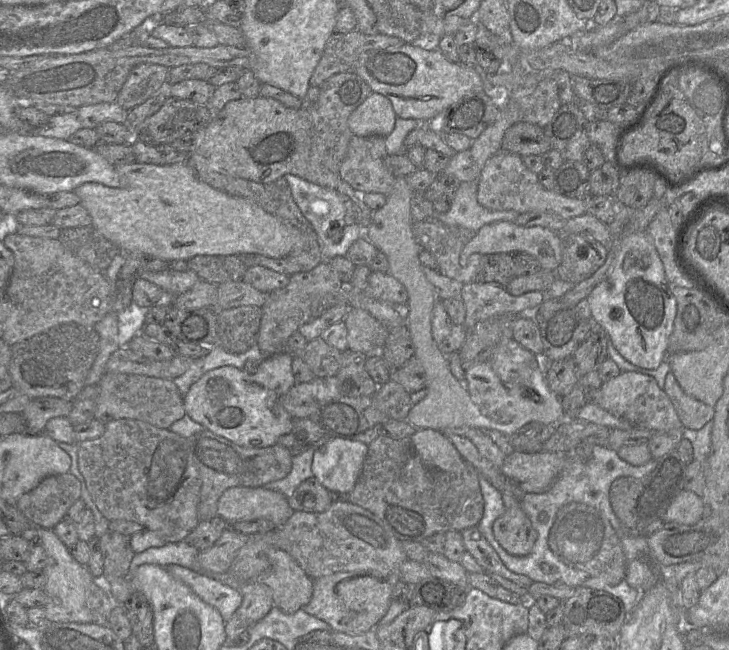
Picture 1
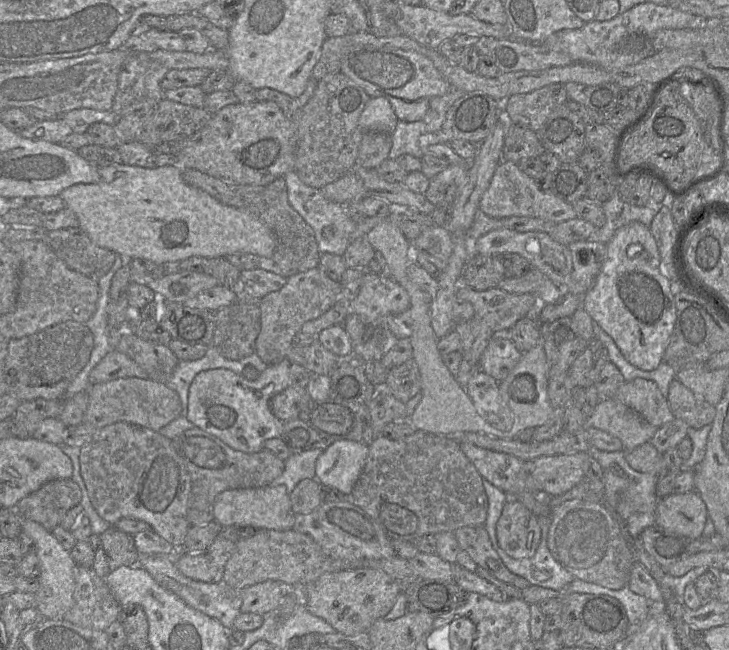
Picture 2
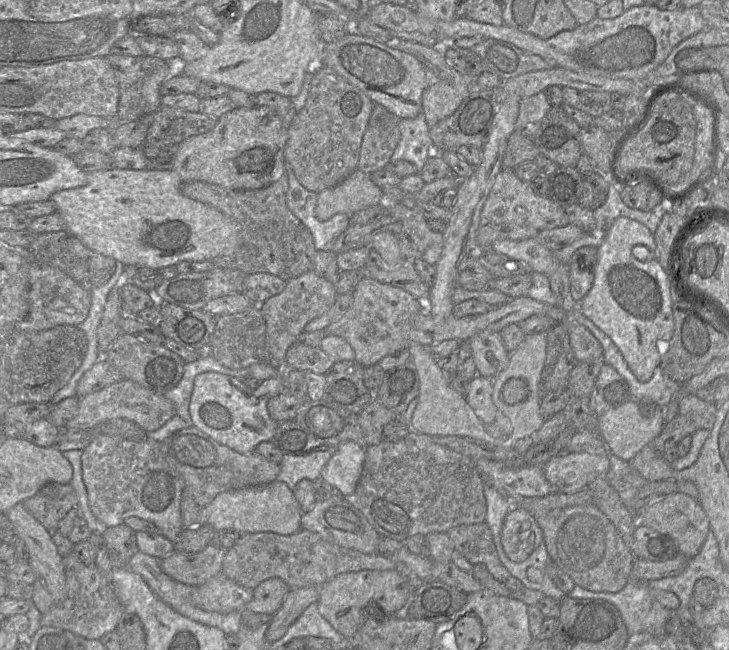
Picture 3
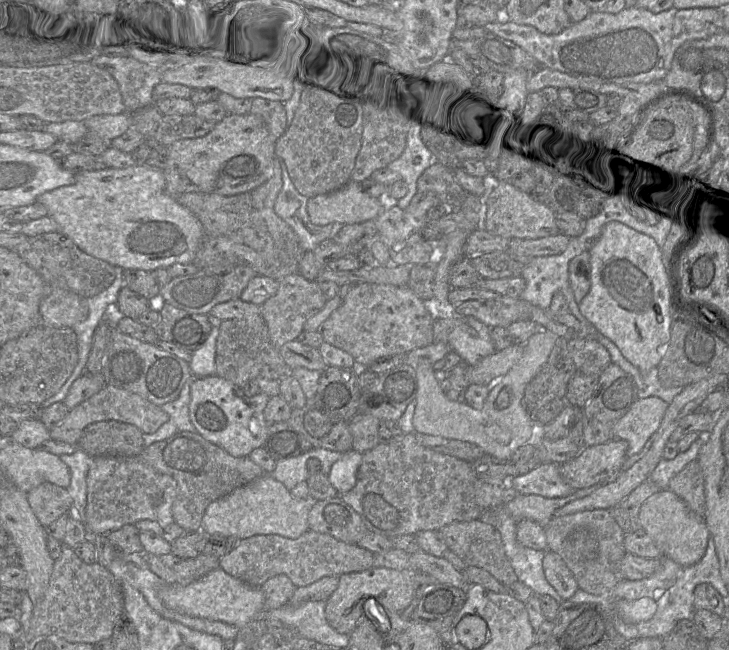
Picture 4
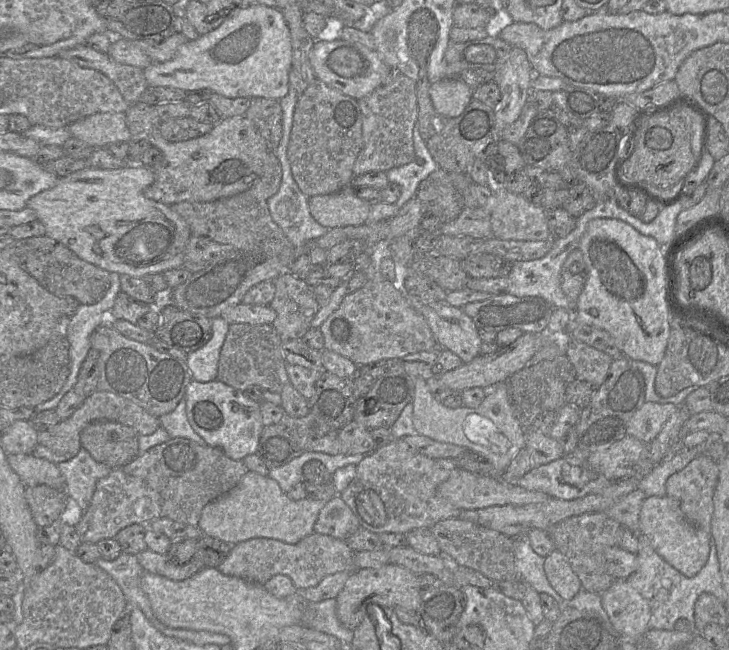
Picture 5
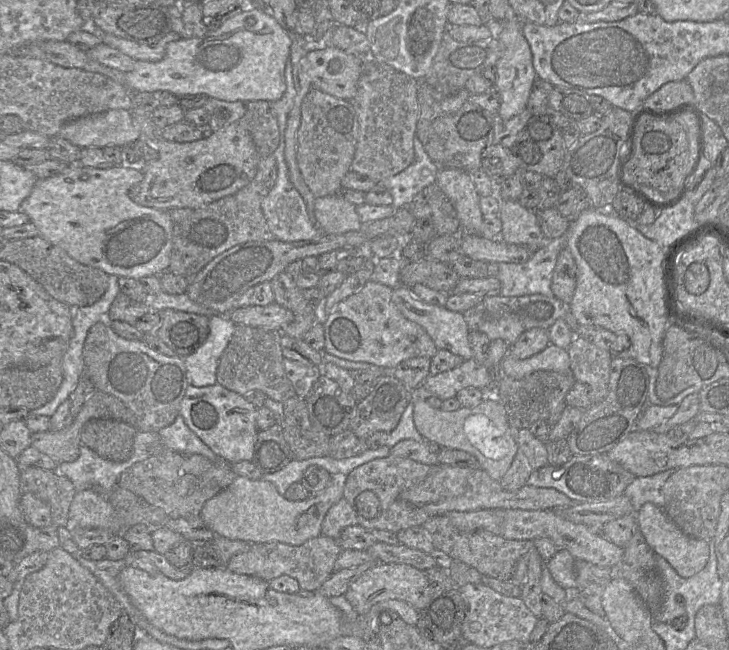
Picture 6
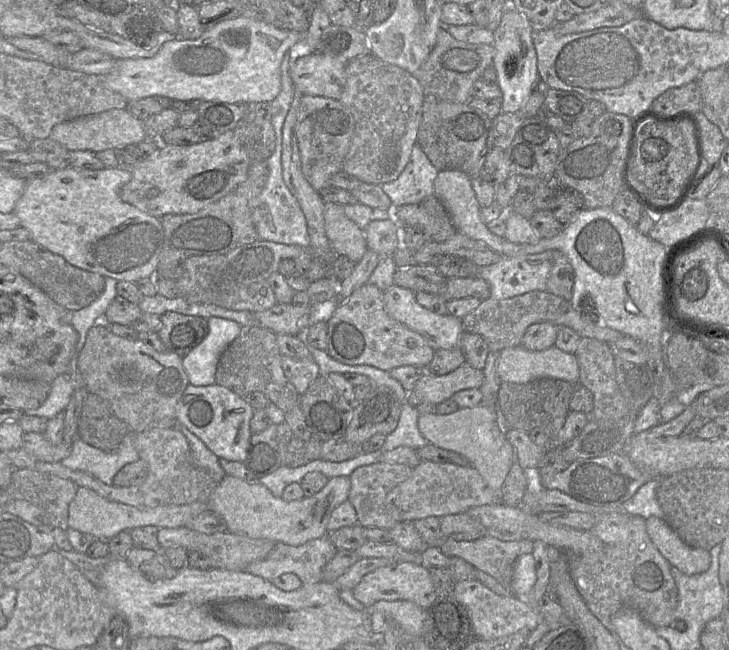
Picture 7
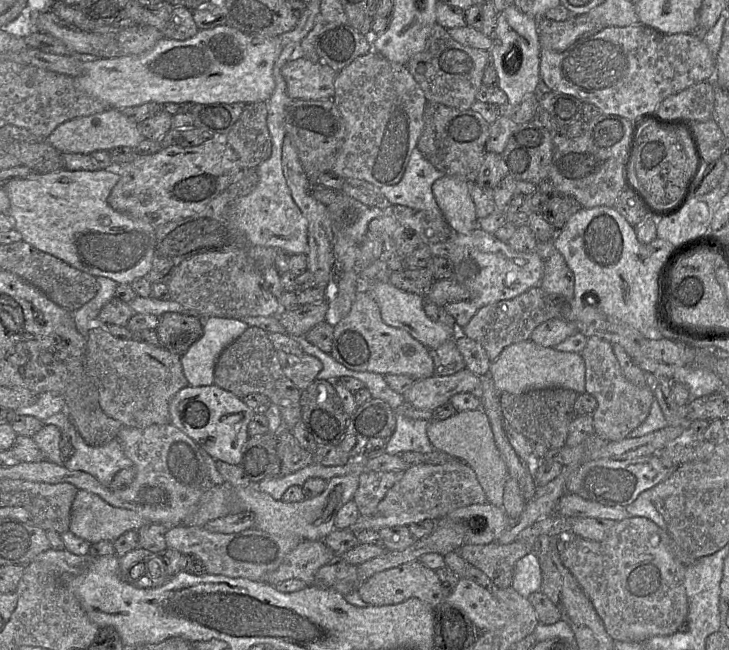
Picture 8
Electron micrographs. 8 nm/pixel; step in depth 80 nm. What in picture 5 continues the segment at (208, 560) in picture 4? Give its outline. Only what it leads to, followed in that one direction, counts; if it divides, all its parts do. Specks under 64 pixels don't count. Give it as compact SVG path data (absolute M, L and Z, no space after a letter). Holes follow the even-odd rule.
M149 549L135 556L145 571L174 581L185 580L203 569L203 564L198 560L191 559L180 564L172 560L168 554L159 554Z

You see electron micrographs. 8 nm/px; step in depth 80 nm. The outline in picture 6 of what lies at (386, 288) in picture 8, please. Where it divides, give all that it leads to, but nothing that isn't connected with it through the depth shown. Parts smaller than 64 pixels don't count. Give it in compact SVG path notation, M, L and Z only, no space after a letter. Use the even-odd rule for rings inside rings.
M401 284L393 289L392 299L408 320L419 324L426 330L438 350L448 350L461 356L465 361L473 358L473 351L468 338L470 330L462 313L448 310L446 307L428 304L415 297L411 288Z

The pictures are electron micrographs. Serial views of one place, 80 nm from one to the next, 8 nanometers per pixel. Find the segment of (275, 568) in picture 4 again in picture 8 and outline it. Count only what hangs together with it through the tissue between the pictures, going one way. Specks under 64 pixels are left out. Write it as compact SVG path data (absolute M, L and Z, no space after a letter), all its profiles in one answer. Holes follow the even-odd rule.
M323 540L301 541L284 557L277 569L266 575L265 582L276 585L296 578L312 585L318 569L328 563L334 554Z

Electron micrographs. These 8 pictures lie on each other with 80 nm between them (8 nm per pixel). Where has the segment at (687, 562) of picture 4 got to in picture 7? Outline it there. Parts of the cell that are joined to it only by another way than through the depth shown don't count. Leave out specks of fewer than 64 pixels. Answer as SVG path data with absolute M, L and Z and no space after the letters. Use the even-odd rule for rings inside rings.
M664 518L646 519L647 533L667 561L686 575L705 572L711 563L710 551L687 545Z

